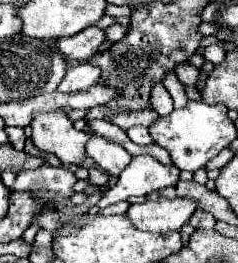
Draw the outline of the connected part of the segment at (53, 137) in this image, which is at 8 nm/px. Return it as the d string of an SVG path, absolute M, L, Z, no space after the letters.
M63 110L35 112L31 120L31 140L41 152L55 154L63 164L81 164L85 156L85 140L89 134L79 134Z

